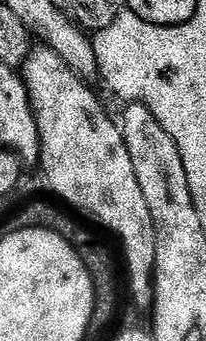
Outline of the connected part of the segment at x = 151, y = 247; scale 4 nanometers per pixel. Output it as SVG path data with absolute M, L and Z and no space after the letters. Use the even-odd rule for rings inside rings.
M46 46L31 49L20 73L38 117L42 141L40 167L54 189L53 197L63 198L58 200L67 207L75 206L70 207L75 211L91 214L122 241L130 294L136 305L149 307L154 300L156 231L148 200L144 200L136 180L136 168L132 168L128 144L124 144L121 125L110 119L101 100L86 87L89 85Z

